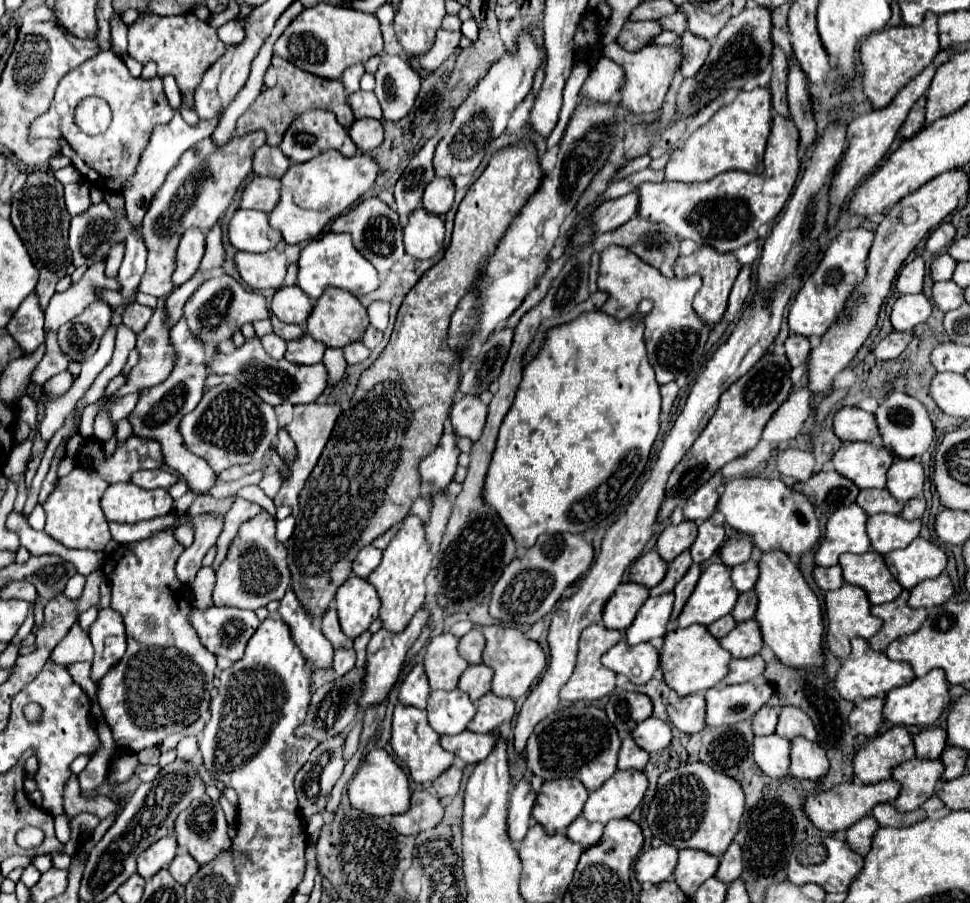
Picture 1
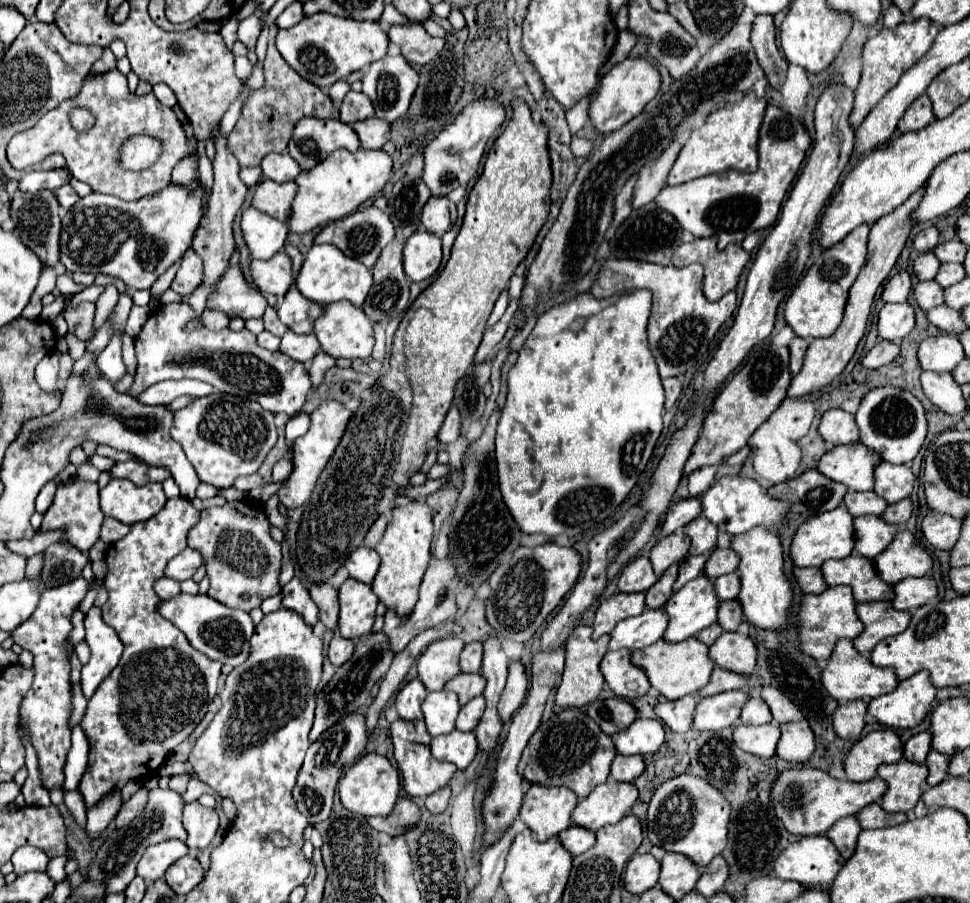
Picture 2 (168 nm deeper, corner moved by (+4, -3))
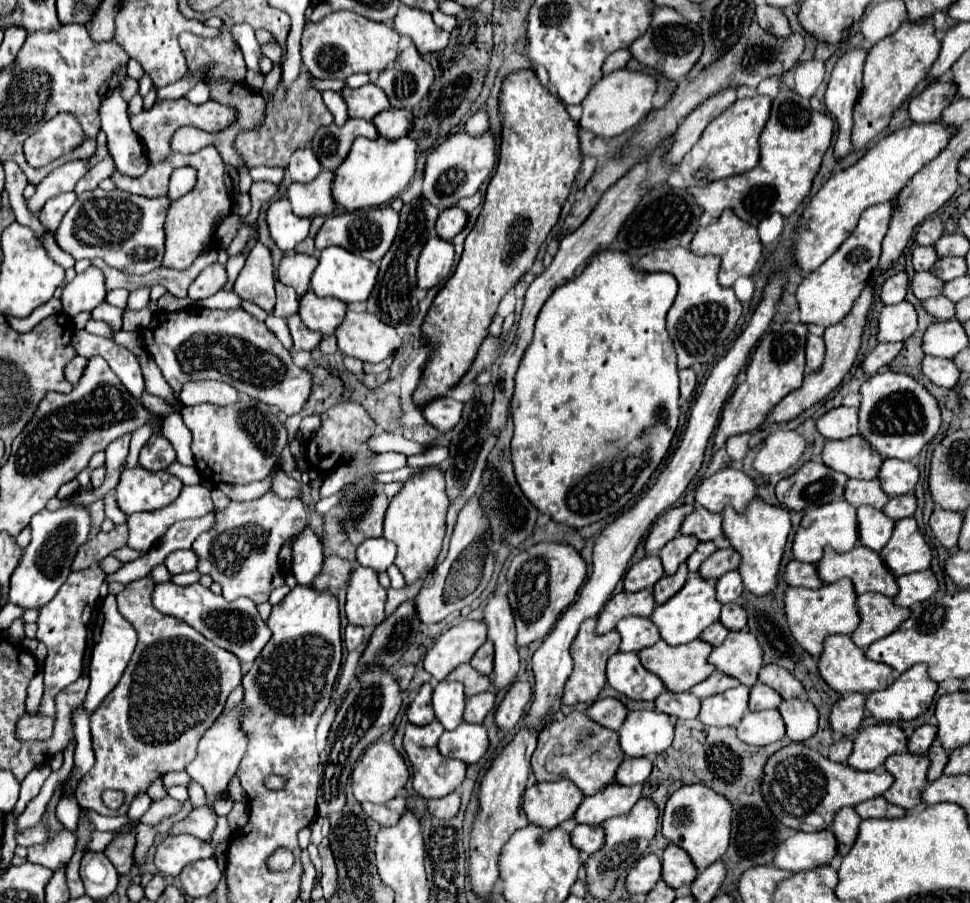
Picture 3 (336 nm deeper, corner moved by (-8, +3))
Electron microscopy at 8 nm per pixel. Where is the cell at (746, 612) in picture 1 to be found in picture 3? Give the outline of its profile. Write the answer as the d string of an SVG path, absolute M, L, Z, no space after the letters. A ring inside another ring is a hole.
M726 603L722 605L722 615L720 621L724 627L728 627L730 631L740 631L746 627L746 611L740 603Z

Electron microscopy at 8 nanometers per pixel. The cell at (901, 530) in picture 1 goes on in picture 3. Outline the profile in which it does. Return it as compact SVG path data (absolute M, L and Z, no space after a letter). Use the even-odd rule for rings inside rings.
M868 505L860 507L856 517L858 517L860 543L874 551L882 551L882 547L888 543L888 537L892 537L894 521L886 517L882 511Z

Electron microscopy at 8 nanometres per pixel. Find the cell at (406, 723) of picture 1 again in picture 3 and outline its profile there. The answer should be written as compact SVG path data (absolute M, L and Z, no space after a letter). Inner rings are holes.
M434 719L432 723L428 723L424 727L406 723L404 749L406 749L408 759L412 763L412 783L414 783L416 793L424 799L440 799L440 797L452 793L456 787L460 787L460 783L464 781L464 775L466 775L466 763L464 761L448 759L448 757L440 755L438 739L442 733L444 733L444 727L440 725L438 719Z

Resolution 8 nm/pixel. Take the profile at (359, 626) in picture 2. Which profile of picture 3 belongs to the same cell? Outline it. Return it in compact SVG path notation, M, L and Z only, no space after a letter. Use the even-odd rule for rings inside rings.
M358 567L348 583L346 617L352 625L376 627L380 625L386 605L386 589L378 583L378 573L368 567Z

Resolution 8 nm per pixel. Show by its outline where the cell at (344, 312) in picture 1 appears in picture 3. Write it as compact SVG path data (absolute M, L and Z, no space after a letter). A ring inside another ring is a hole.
M348 311L334 335L338 339L340 353L370 363L384 361L402 343L394 327L382 323L368 311Z

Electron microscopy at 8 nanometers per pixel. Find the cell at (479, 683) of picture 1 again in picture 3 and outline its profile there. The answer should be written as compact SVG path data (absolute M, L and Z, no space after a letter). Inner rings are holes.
M460 665L446 679L448 681L460 681L464 685L464 689L466 689L466 697L472 697L476 693L484 693L492 685L490 677L480 675L476 669L472 669L472 665Z

